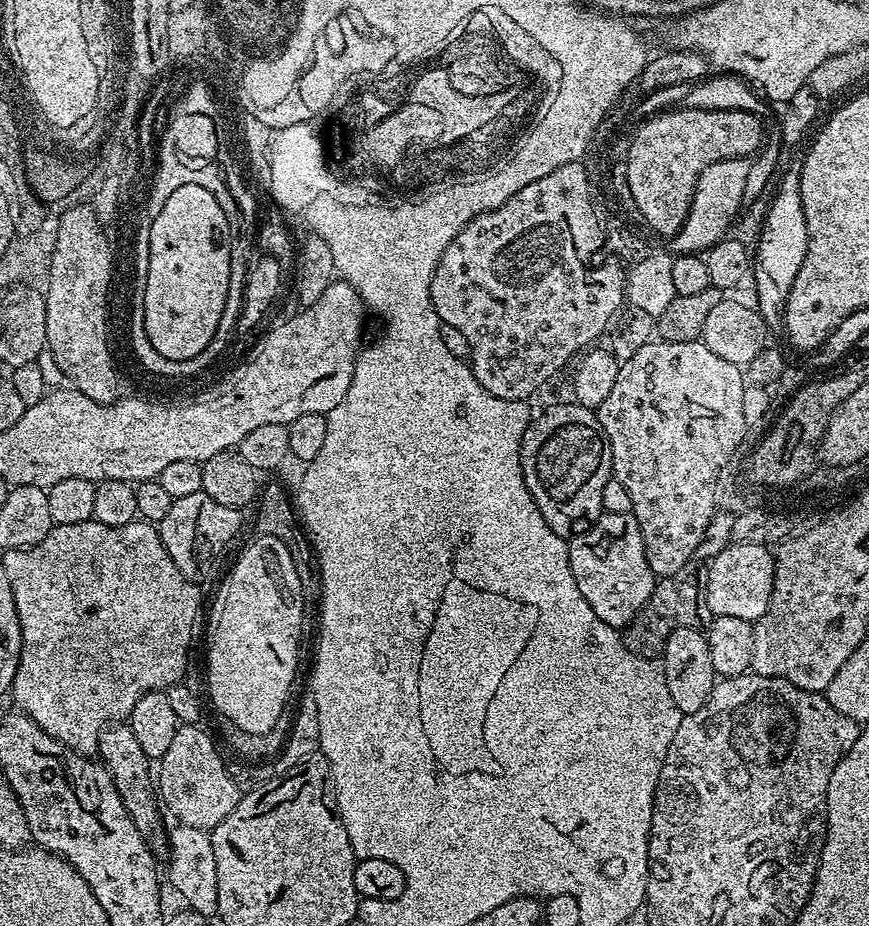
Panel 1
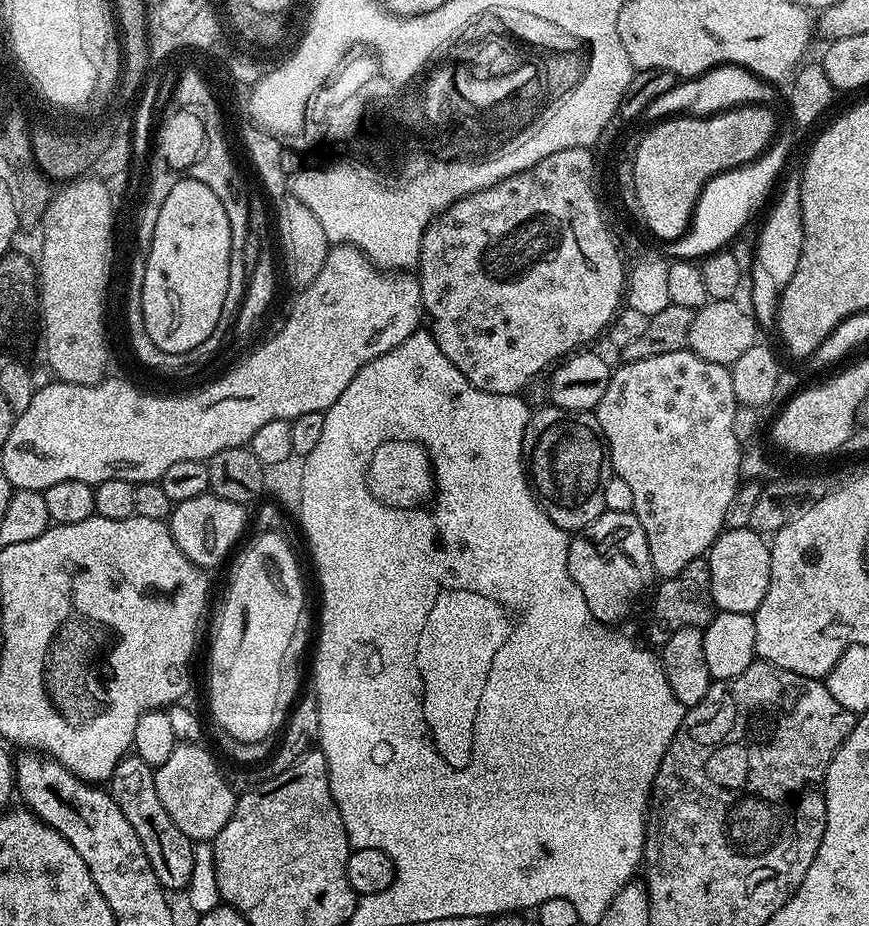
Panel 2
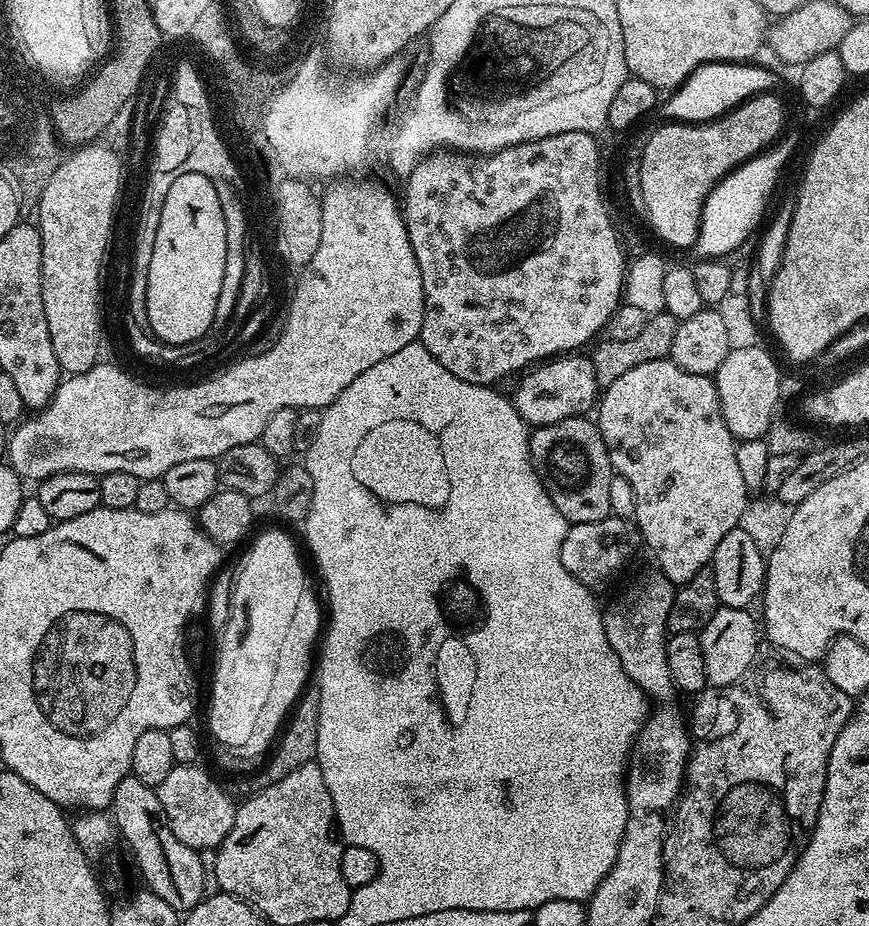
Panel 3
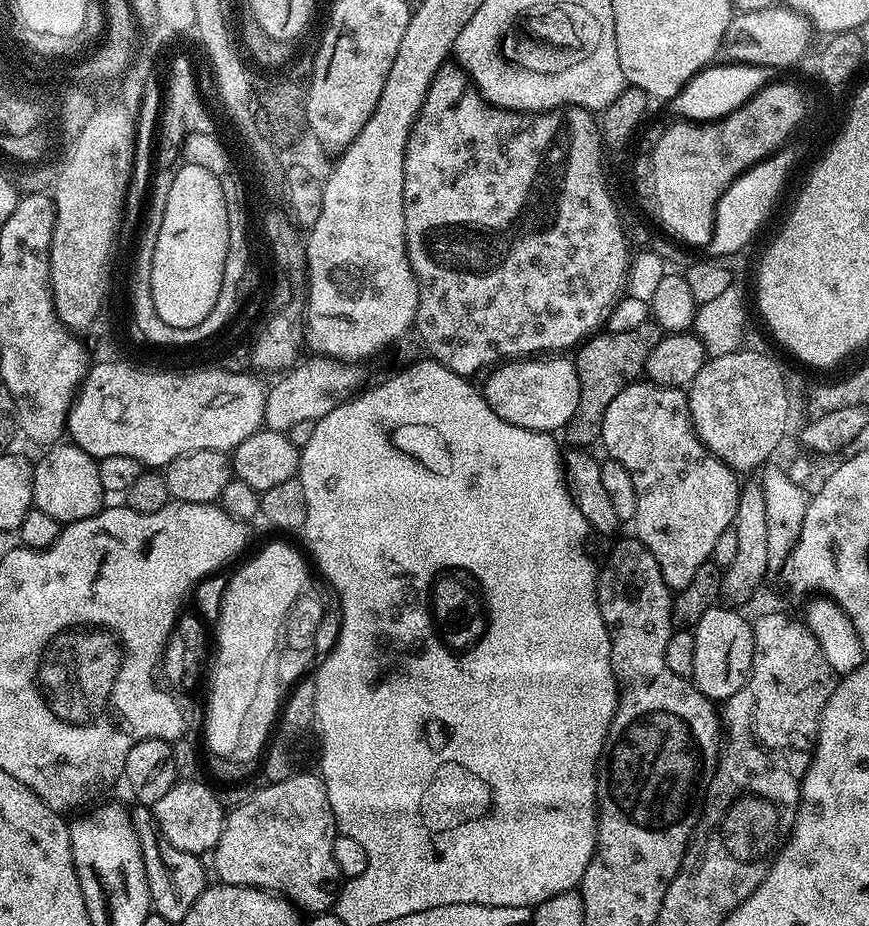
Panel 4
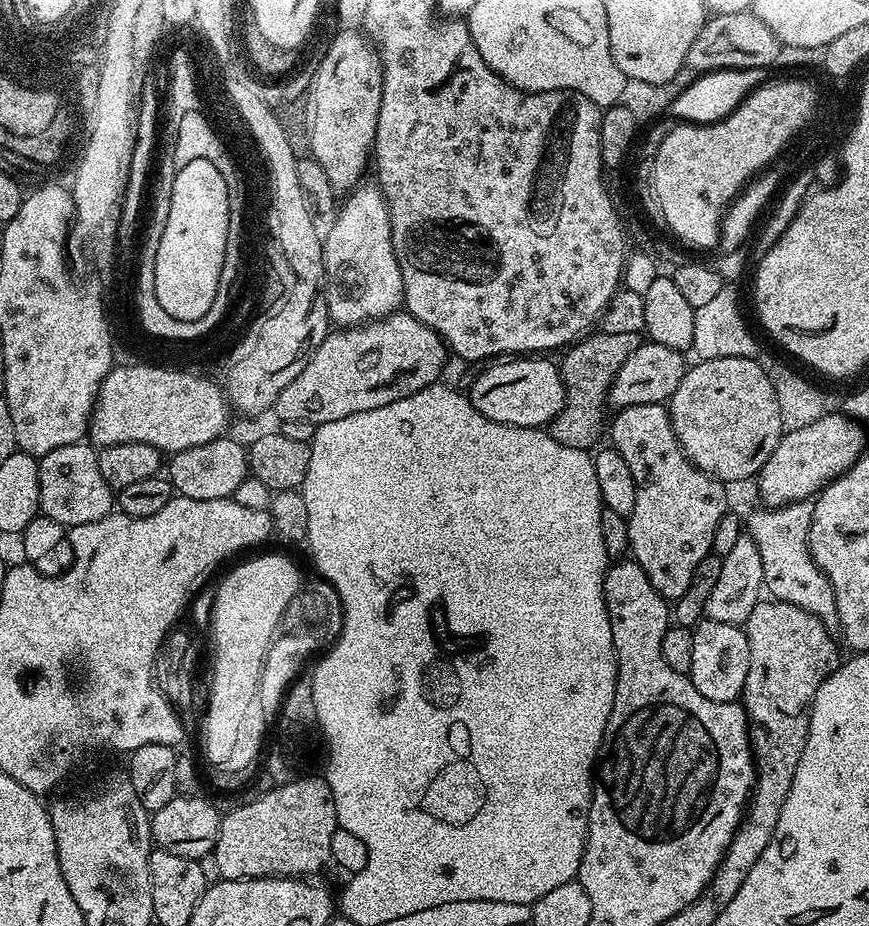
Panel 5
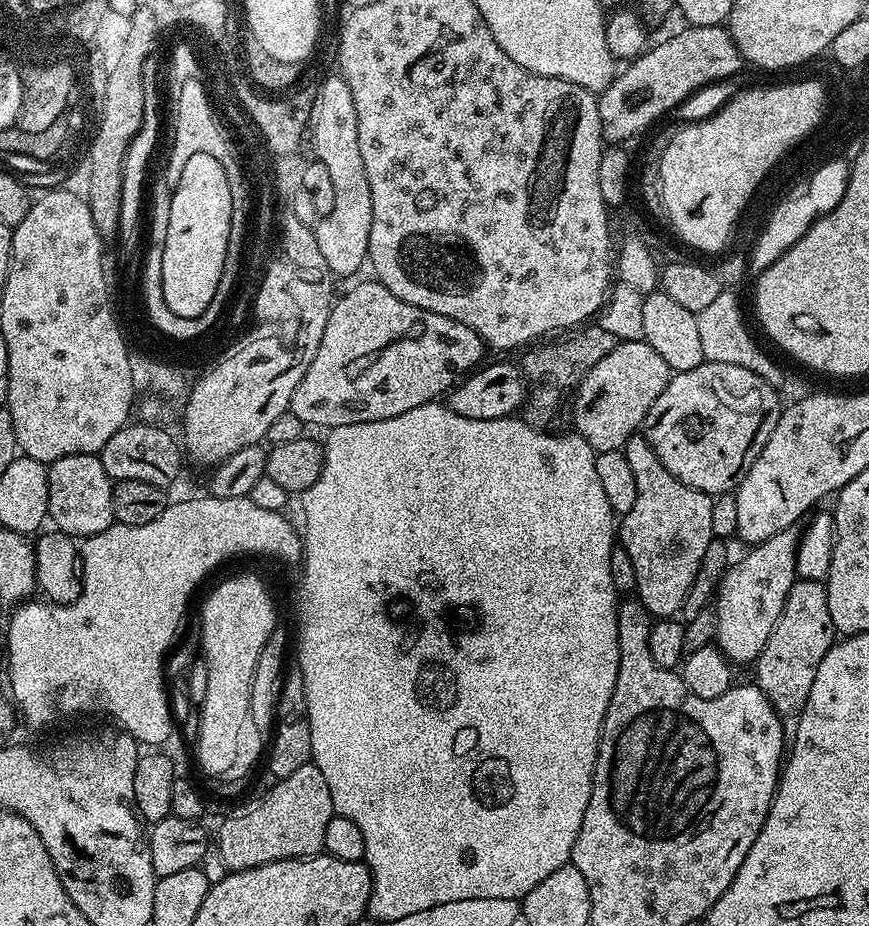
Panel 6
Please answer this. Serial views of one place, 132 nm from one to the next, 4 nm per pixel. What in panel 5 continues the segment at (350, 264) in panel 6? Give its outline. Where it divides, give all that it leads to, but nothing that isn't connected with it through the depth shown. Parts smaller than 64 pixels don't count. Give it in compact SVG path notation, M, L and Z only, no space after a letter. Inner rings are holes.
M363 31L357 36L344 35L336 41L335 48L328 53L324 62L324 104L312 104L314 120L314 148L319 156L317 165L326 170L332 187L337 193L344 194L357 187L360 175L370 168L370 149L376 142L378 110L382 98L382 70L378 52Z

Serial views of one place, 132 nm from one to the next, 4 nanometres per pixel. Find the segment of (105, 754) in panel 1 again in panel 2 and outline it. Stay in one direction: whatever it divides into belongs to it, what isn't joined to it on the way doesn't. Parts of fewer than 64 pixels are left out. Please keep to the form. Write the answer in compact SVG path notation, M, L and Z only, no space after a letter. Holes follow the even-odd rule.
M129 754L118 762L110 781L110 791L118 810L126 814L126 822L134 826L134 834L138 834L138 842L142 842L142 850L146 850L146 858L150 858L158 882L169 893L183 893L190 882L190 874L194 874L194 842L182 834L182 830L174 826L170 814L166 814L166 806L162 806L154 786L155 777L153 765Z

